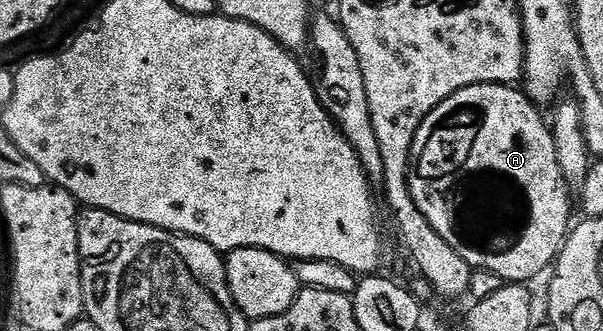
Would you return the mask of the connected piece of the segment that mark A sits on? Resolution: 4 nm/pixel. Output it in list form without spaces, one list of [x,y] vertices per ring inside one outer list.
[[[477,84],[469,88],[461,88],[449,96],[417,128],[417,136],[413,140],[411,149],[411,171],[407,179],[409,180],[409,192],[421,208],[421,216],[433,224],[433,232],[438,232],[445,241],[463,257],[467,263],[475,270],[488,270],[496,273],[503,278],[507,284],[527,284],[530,278],[535,278],[543,269],[550,267],[559,256],[559,251],[563,249],[563,243],[566,242],[569,231],[572,229],[571,206],[573,210],[573,194],[568,190],[567,182],[561,176],[561,164],[557,164],[557,148],[551,135],[551,128],[546,117],[539,115],[540,107],[527,97],[522,89],[514,85],[498,86],[497,84]]]

